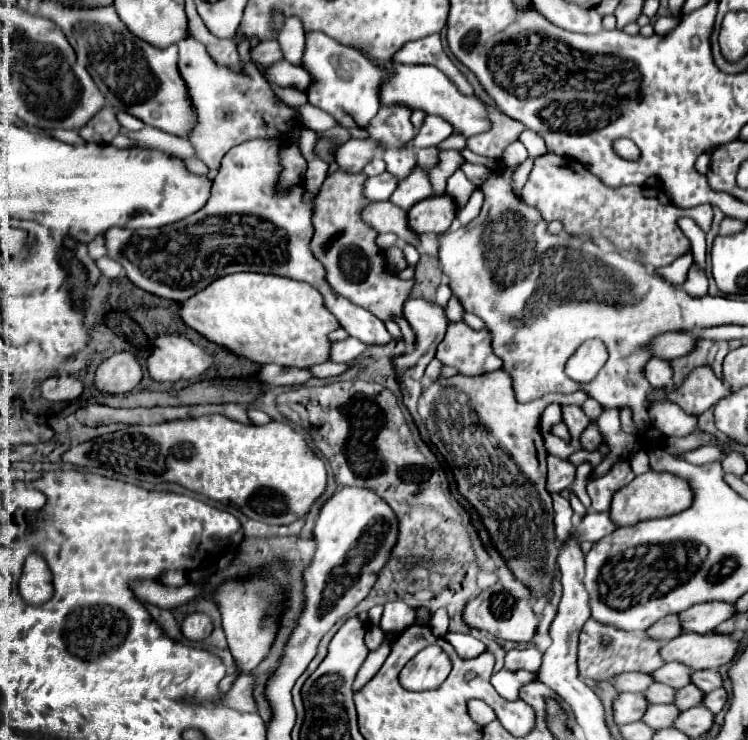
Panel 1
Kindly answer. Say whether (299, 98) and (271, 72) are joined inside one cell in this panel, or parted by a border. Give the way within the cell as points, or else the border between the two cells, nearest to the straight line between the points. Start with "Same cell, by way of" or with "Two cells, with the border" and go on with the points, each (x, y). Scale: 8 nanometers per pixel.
Two cells, with the border (268, 82), (274, 82), (276, 85), (282, 88), (292, 88), (307, 94)

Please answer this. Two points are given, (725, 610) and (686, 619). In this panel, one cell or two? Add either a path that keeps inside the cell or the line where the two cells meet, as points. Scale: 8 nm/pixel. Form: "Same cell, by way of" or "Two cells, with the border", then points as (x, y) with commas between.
Same cell, by way of (687, 616)

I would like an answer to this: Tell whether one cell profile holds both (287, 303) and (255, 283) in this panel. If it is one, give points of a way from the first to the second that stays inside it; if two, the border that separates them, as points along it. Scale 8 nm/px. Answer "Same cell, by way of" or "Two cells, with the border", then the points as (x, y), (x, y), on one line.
Same cell, by way of (267, 303)

